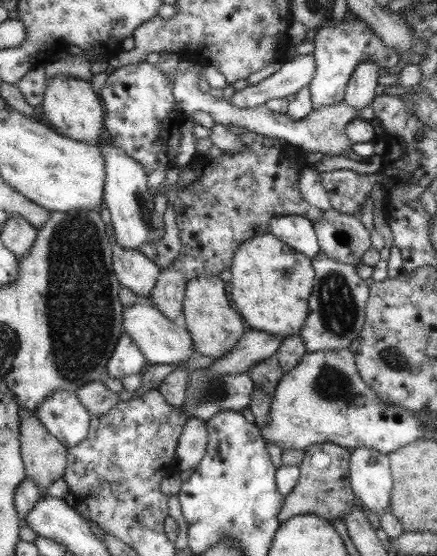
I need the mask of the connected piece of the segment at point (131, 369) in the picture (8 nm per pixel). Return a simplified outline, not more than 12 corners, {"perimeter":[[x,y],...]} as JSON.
{"perimeter":[[123,331],[105,372],[120,379],[139,374],[146,362]]}

